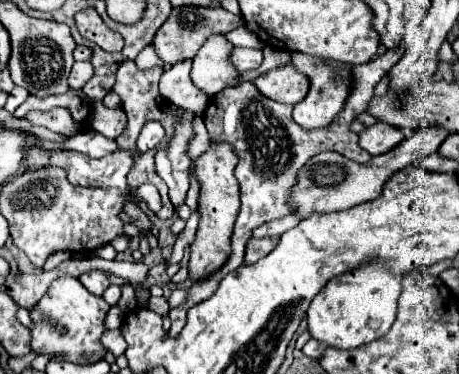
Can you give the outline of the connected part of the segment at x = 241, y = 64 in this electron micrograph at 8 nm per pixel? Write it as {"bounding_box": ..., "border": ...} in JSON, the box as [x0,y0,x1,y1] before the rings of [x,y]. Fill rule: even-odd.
{"bounding_box":[232,47,262,71],"border":[[[236,47],[232,51],[232,63],[238,71],[252,71],[258,69],[262,65],[262,51],[258,49],[244,49],[244,47]]]}

